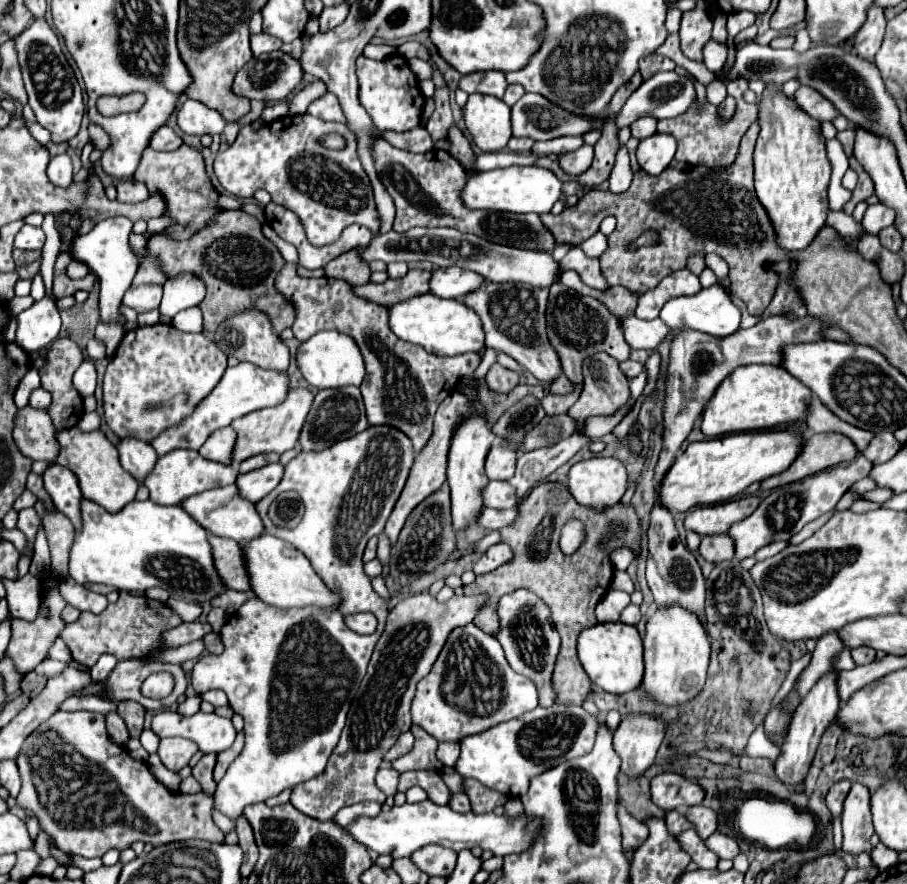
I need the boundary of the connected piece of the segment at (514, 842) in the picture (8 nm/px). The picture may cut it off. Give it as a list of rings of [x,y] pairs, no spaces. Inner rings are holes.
[[[424,800],[418,804],[406,802],[402,806],[392,806],[388,812],[380,812],[376,818],[358,818],[358,822],[346,826],[346,830],[366,848],[372,848],[378,854],[388,854],[394,860],[406,858],[426,844],[438,844],[454,852],[472,850],[478,846],[482,850],[490,850],[494,856],[508,856],[514,852],[522,852],[522,848],[526,848],[526,836],[534,832],[534,824],[524,822],[526,816],[510,822],[506,816],[496,816],[494,812],[458,814],[450,806],[438,806],[432,800]]]

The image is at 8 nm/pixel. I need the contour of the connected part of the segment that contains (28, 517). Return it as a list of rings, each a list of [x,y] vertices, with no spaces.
[[[24,508],[20,510],[20,518],[18,518],[18,530],[22,530],[32,546],[34,542],[34,536],[36,536],[36,530],[38,530],[38,524],[40,524],[40,518],[38,518],[38,512],[34,508]]]

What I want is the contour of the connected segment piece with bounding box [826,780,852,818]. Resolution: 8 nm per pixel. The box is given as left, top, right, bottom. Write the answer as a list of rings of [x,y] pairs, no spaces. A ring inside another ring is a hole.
[[[840,780],[826,794],[826,806],[828,806],[828,810],[832,812],[834,818],[838,818],[842,814],[842,802],[846,798],[846,792],[850,790],[850,784],[852,784],[850,780]]]

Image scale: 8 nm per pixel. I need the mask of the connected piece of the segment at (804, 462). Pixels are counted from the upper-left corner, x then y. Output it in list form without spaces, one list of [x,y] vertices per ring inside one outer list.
[[[812,434],[810,438],[802,440],[802,452],[796,456],[794,464],[790,464],[790,468],[786,468],[784,472],[762,480],[760,490],[780,488],[816,474],[828,466],[852,462],[856,454],[858,450],[854,448],[854,444],[842,434]]]

